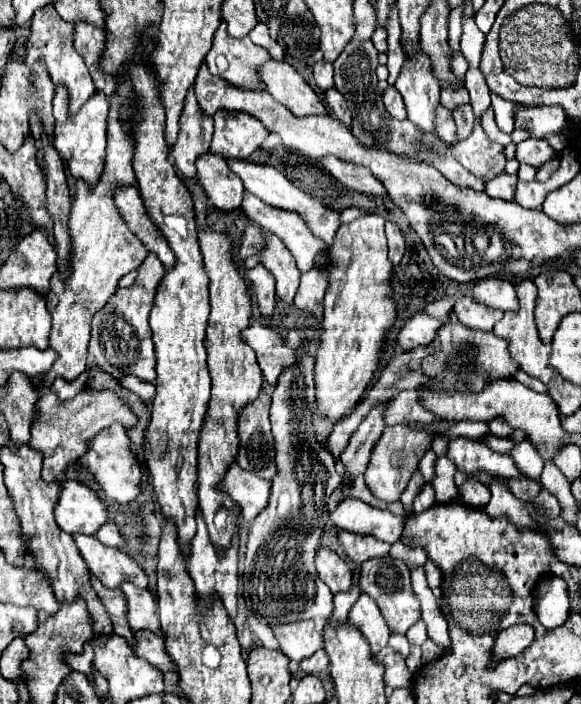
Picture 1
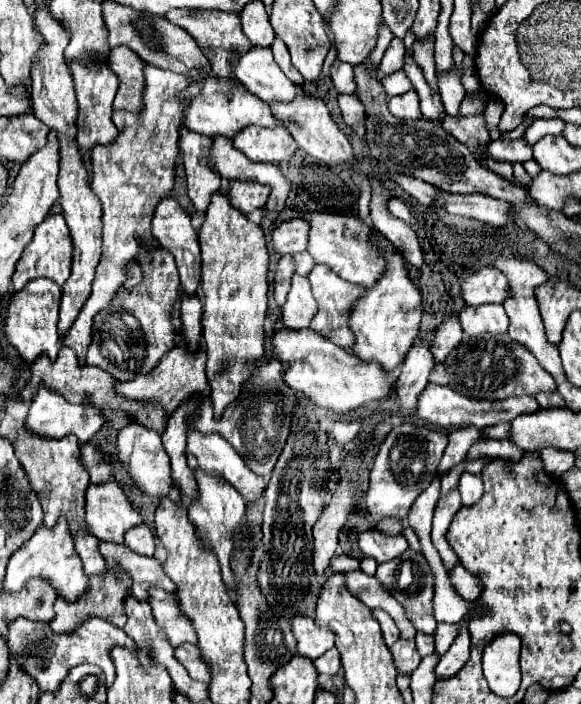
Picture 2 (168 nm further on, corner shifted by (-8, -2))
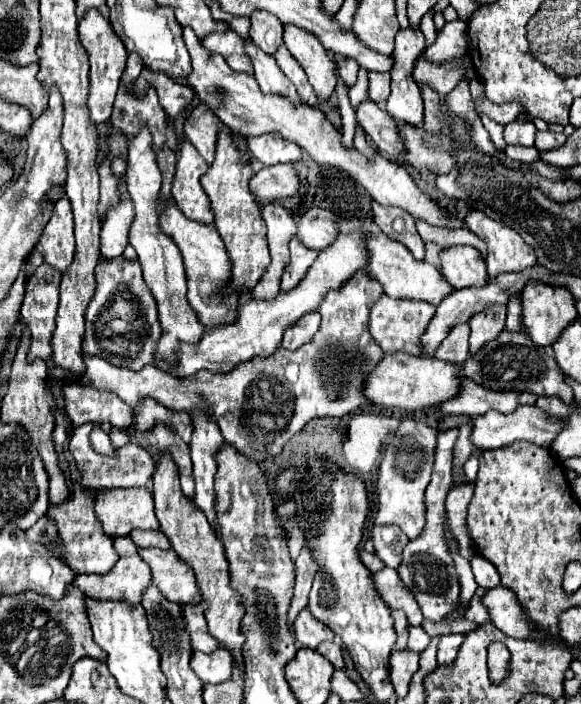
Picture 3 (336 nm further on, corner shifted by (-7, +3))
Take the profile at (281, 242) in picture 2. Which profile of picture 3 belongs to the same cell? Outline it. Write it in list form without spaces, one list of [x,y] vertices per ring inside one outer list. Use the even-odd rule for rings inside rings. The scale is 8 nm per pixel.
[[[310,208],[298,222],[298,240],[312,250],[324,250],[336,240],[336,214]]]

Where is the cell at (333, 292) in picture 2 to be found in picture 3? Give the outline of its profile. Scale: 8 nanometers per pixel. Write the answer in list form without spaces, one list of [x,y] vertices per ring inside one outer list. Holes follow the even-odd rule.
[[[358,270],[338,290],[330,290],[324,296],[318,308],[322,324],[308,344],[294,352],[280,346],[272,356],[256,356],[226,374],[200,370],[192,378],[174,378],[172,374],[156,370],[152,364],[134,372],[112,366],[110,362],[104,362],[104,358],[84,354],[84,374],[74,376],[68,374],[68,370],[50,366],[50,378],[114,392],[134,412],[146,396],[174,412],[192,412],[192,408],[198,408],[218,424],[228,444],[248,460],[262,464],[264,460],[278,456],[284,444],[310,420],[322,416],[340,418],[368,404],[362,394],[364,374],[380,362],[382,354],[382,350],[374,346],[374,338],[368,334],[368,312],[380,294],[382,286]]]

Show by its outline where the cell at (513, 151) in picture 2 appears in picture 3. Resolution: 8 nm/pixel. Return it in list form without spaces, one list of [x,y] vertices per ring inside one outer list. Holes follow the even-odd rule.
[[[512,122],[504,126],[504,140],[506,144],[520,144],[520,146],[534,146],[536,126],[528,122]]]

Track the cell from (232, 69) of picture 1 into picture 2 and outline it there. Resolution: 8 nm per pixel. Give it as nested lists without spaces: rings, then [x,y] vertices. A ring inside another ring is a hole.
[[[173,9],[167,11],[163,15],[165,19],[169,19],[171,23],[183,27],[189,35],[195,37],[199,49],[207,55],[207,59],[213,65],[215,75],[219,77],[233,77],[231,73],[231,65],[229,65],[229,55],[233,49],[237,51],[249,51],[251,43],[249,39],[245,39],[243,31],[241,31],[241,19],[237,13],[225,13],[225,11],[189,11],[189,9]]]

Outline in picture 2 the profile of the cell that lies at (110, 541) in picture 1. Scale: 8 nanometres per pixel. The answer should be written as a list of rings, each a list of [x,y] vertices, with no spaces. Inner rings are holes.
[[[139,525],[125,533],[125,545],[139,555],[153,555],[157,549],[157,539],[149,525]]]

